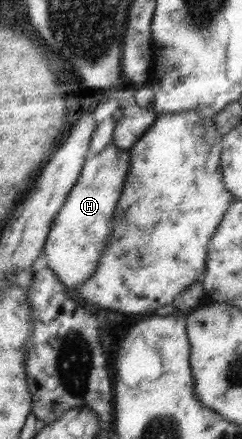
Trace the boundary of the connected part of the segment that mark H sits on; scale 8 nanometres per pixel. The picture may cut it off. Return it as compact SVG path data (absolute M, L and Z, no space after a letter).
M114 144L107 145L99 154L90 155L80 172L80 177L72 185L63 206L51 221L44 247L48 267L59 277L59 280L70 290L76 290L80 284L94 275L98 260L107 246L111 234L110 220L113 216L116 202L123 190L125 175L131 164L128 149L119 148Z

